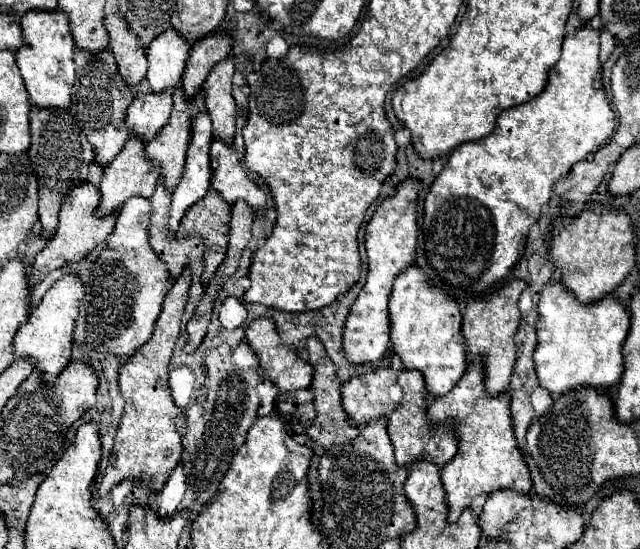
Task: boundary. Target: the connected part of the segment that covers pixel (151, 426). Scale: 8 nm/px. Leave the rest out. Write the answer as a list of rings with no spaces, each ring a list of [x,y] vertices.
[[[186,268],[182,276],[174,282],[170,292],[166,294],[162,312],[154,324],[152,338],[120,366],[120,394],[124,398],[124,414],[120,418],[114,448],[108,458],[108,468],[98,488],[98,496],[106,498],[114,484],[122,480],[132,482],[148,482],[150,484],[150,498],[156,498],[156,492],[164,488],[172,470],[180,462],[180,434],[172,424],[178,414],[184,414],[180,408],[174,406],[170,388],[168,388],[168,374],[166,368],[172,358],[172,350],[176,338],[180,334],[180,316],[184,312],[184,304],[188,300],[190,288],[190,270]]]

